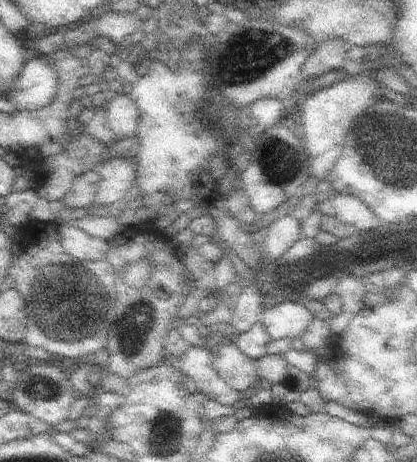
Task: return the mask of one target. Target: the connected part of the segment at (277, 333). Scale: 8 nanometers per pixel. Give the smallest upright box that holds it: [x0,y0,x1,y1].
[260,303,316,339]

